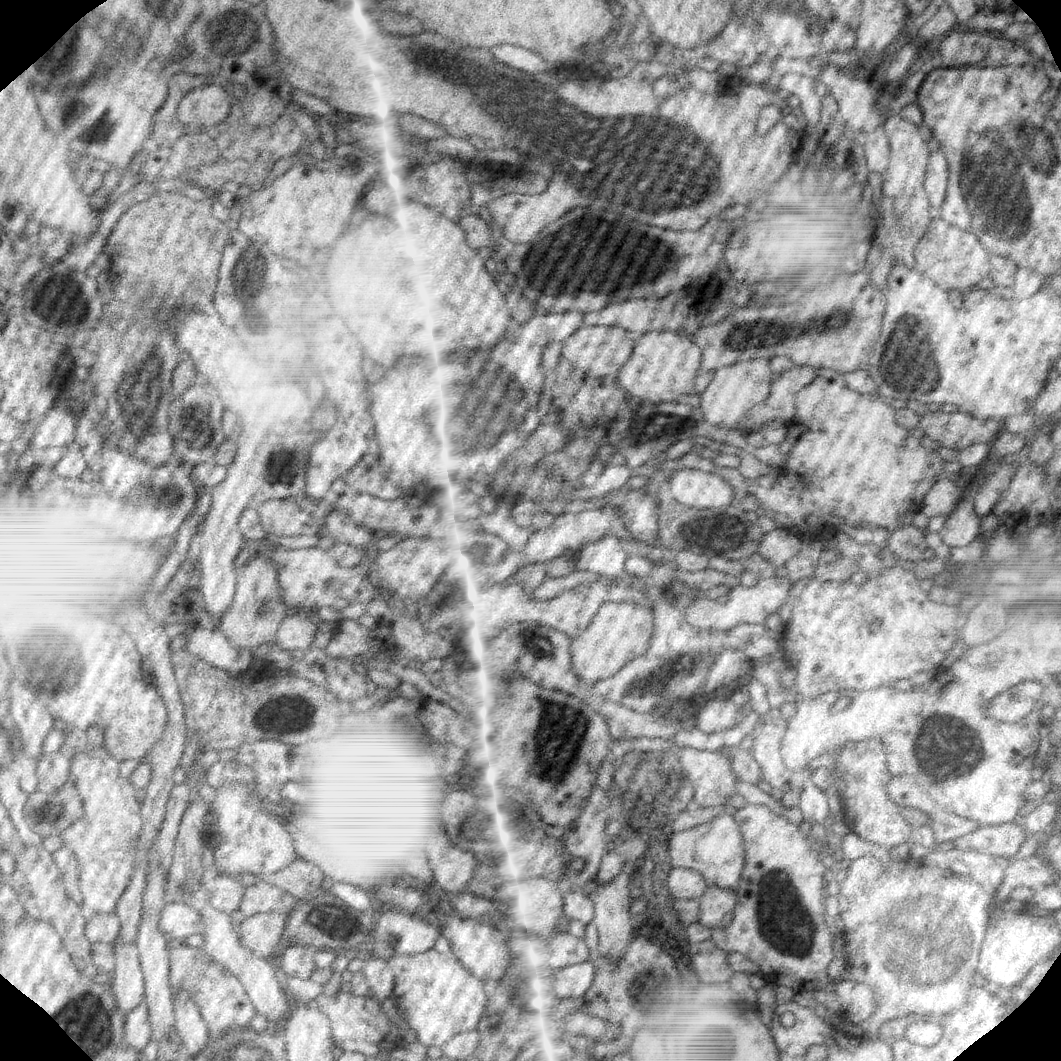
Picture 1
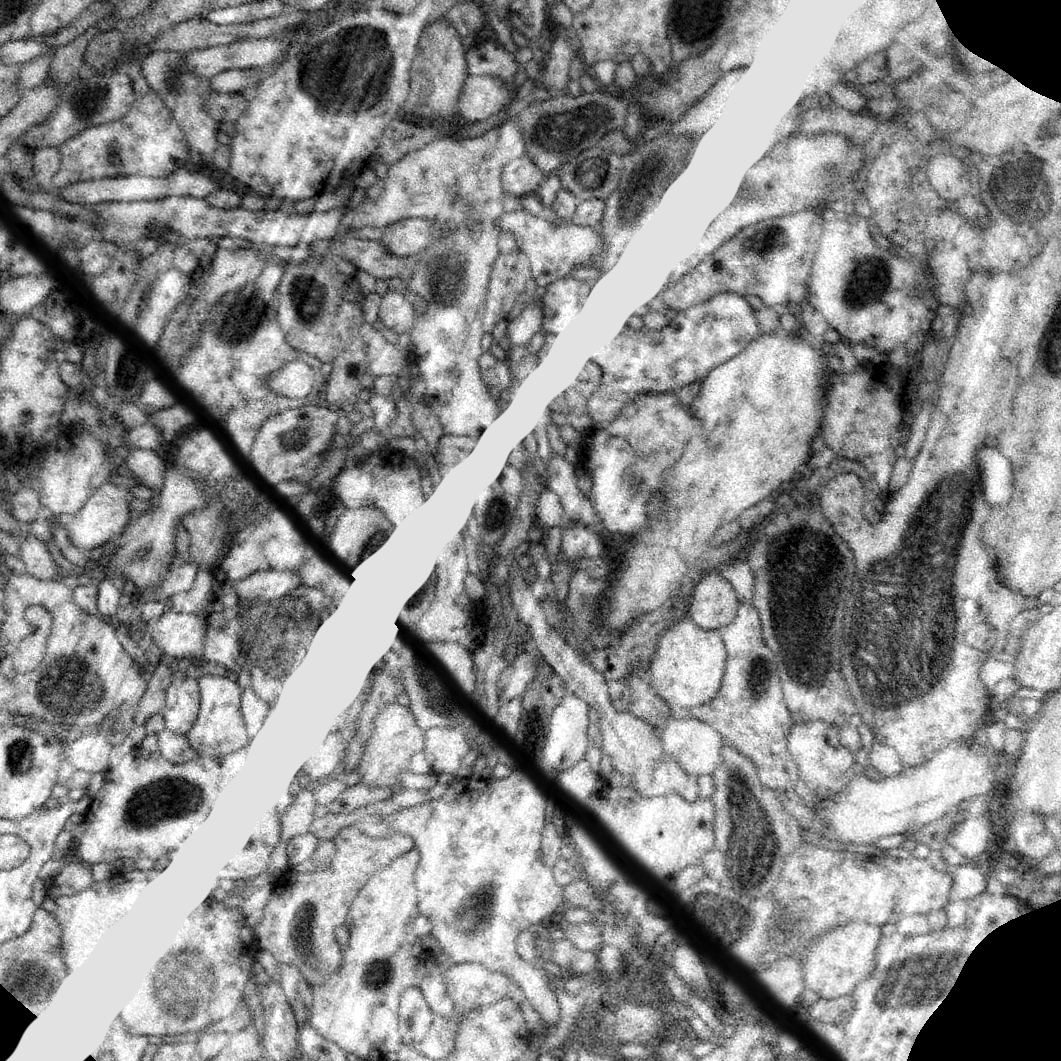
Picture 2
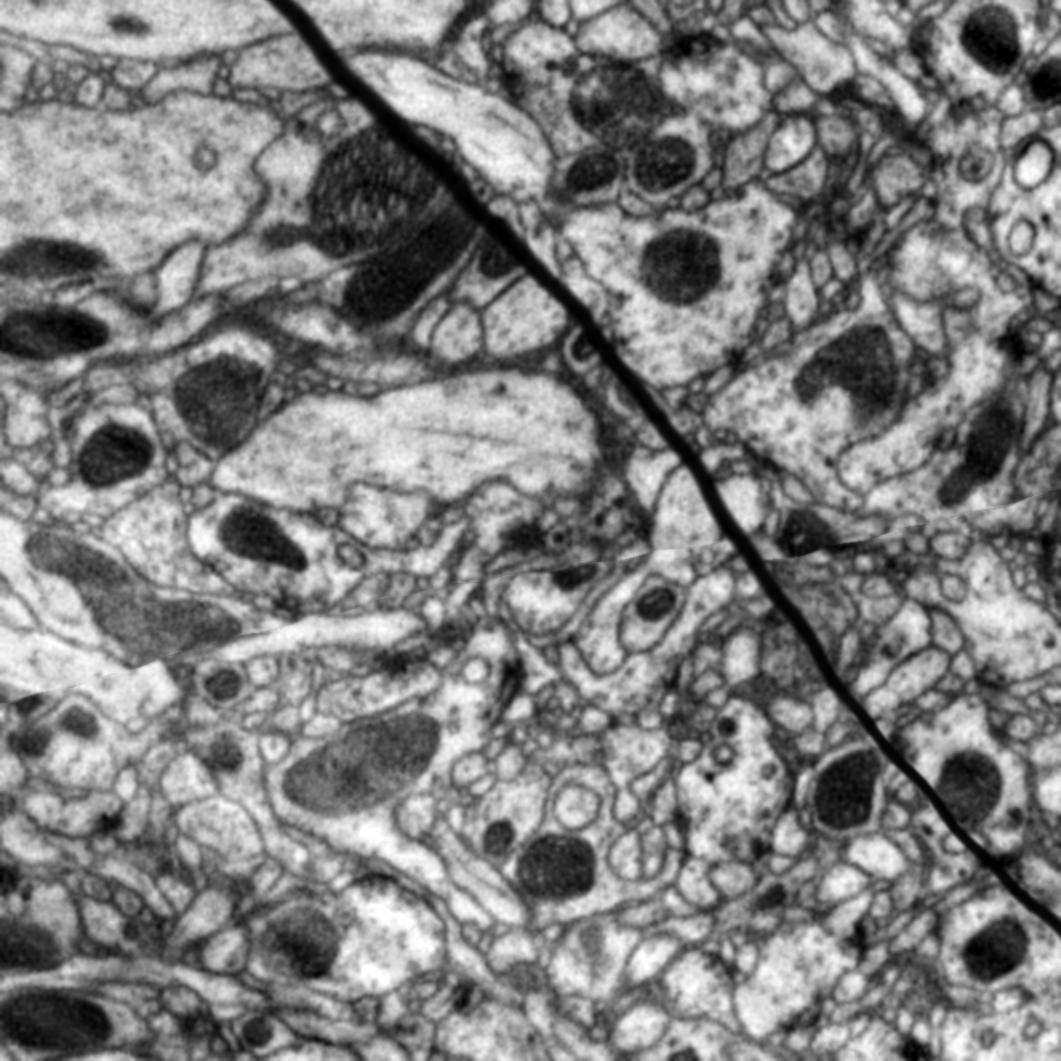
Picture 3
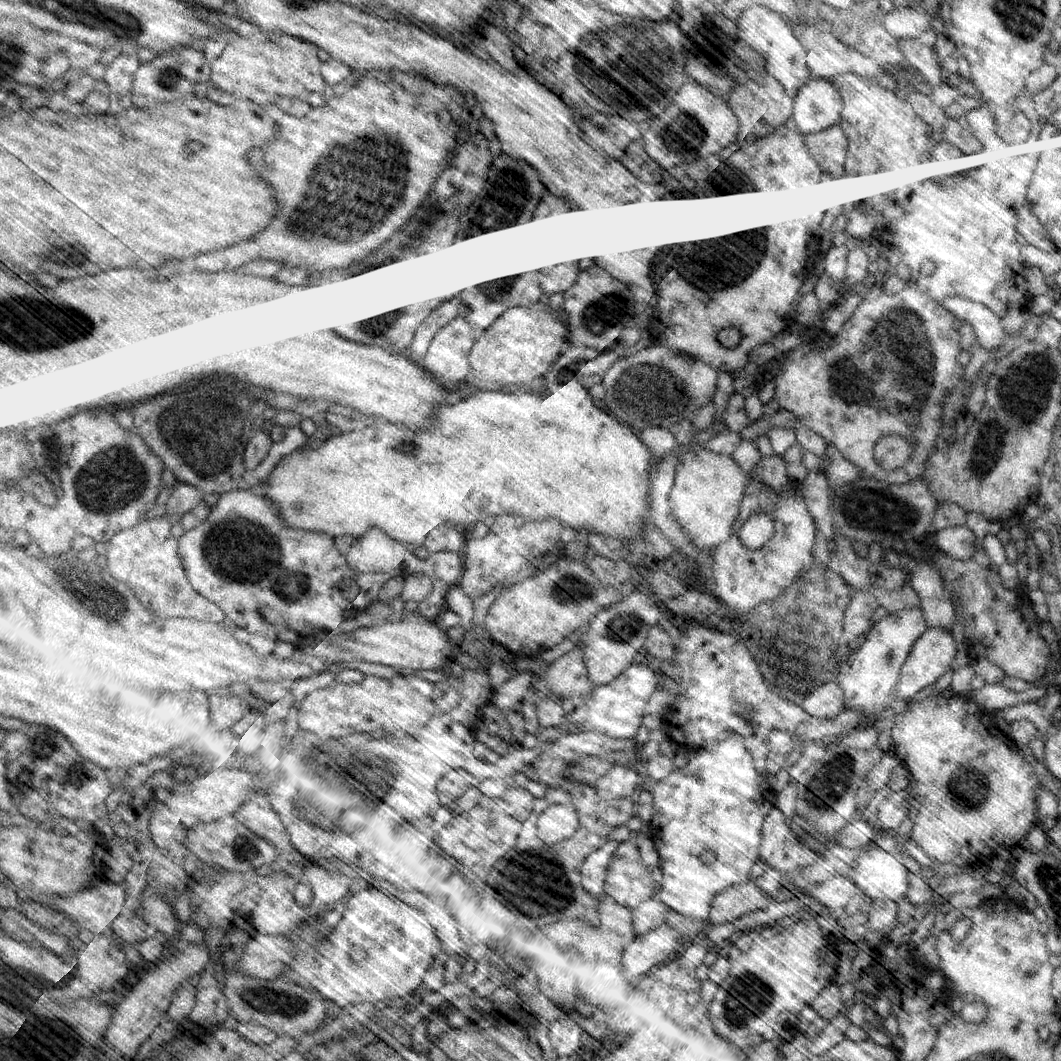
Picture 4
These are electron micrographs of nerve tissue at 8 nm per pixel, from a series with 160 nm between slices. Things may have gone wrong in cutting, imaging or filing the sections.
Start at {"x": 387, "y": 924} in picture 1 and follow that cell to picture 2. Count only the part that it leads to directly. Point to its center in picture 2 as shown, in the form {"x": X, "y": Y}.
{"x": 143, "y": 467}

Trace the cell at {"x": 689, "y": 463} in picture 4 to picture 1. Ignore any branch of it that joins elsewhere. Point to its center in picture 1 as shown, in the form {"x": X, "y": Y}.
{"x": 618, "y": 635}

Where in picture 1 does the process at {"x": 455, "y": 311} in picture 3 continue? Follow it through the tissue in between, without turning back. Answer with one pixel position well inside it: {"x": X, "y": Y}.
{"x": 601, "y": 352}

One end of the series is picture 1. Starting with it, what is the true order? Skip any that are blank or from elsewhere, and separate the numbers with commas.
1, 2, 3, 4

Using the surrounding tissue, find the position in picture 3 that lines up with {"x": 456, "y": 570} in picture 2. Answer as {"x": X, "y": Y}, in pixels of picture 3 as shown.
{"x": 624, "y": 573}

